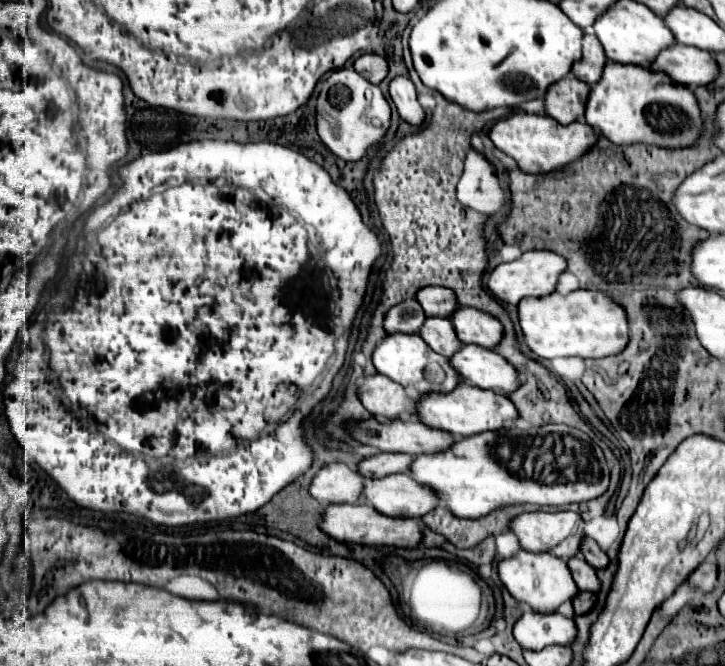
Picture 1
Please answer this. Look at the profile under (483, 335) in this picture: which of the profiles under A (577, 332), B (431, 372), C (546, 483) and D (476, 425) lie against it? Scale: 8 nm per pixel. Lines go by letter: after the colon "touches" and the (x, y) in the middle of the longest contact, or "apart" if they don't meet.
A: apart
B: apart
C: apart
D: apart

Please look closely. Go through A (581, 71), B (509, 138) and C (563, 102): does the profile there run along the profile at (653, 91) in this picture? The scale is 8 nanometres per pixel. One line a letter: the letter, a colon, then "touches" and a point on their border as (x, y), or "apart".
A: touches (601, 75)
B: touches (594, 128)
C: touches (586, 101)

